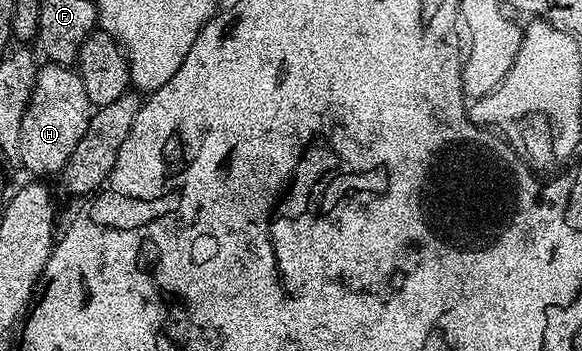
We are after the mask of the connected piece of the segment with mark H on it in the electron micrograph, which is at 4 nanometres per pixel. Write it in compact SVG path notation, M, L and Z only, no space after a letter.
M41 63L20 127L18 153L25 170L33 172L36 178L63 173L70 154L74 154L74 146L78 146L78 142L82 142L82 134L86 134L93 111L94 105L90 98L86 98L86 86L82 86L82 78L75 67Z

